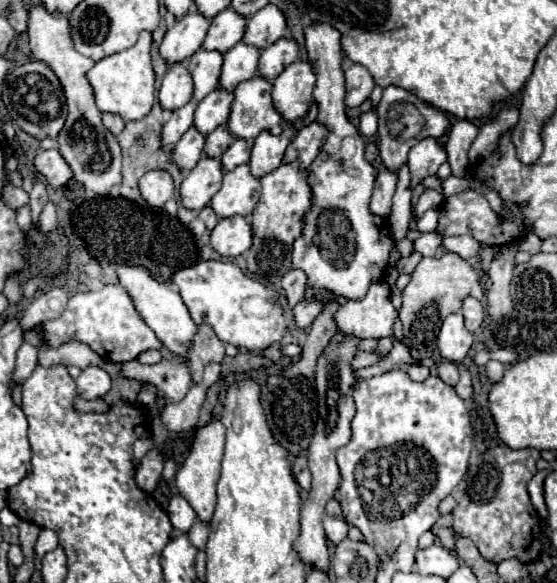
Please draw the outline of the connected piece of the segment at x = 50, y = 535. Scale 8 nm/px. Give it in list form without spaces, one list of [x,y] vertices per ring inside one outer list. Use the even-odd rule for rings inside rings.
[[[44,528],[44,530],[40,532],[38,540],[36,540],[36,554],[38,554],[38,556],[44,556],[46,552],[54,550],[56,546],[58,546],[58,536],[56,536],[56,532]]]

